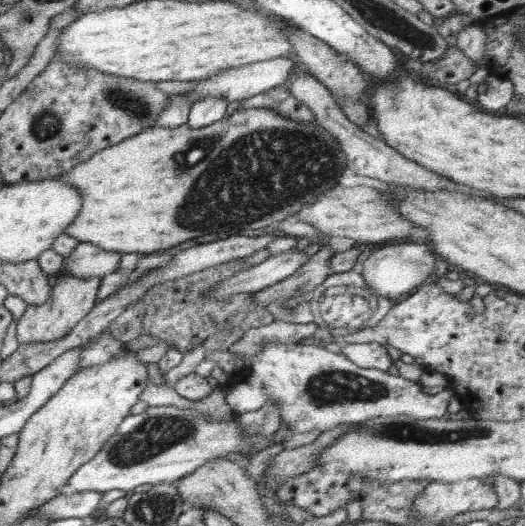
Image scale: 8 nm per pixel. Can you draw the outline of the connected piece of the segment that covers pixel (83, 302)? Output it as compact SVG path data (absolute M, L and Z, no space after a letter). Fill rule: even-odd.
M59 272L52 283L51 298L42 305L28 305L26 312L17 321L17 340L20 344L39 344L59 340L98 303L97 293L101 278L79 278Z

